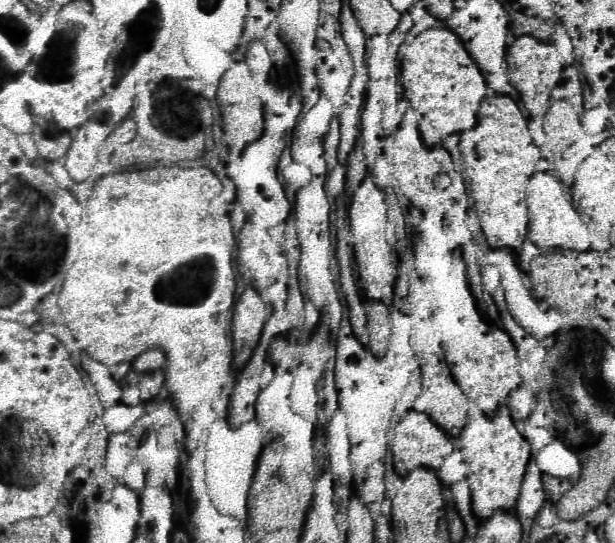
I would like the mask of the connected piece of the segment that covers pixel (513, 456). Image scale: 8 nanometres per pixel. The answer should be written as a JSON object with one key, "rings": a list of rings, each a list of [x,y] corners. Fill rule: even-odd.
{"rings":[[[503,405],[495,417],[471,417],[457,439],[457,449],[473,471],[469,481],[473,489],[471,509],[477,517],[489,519],[495,511],[511,511],[521,493],[521,479],[531,457],[529,443],[517,433],[509,407]]]}

